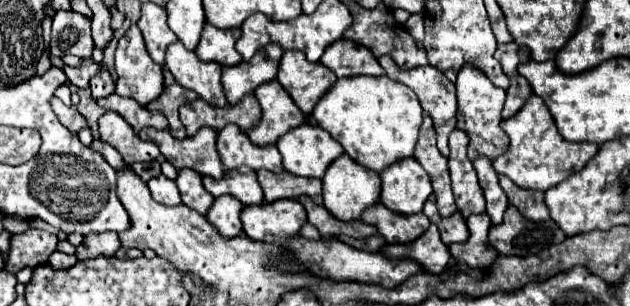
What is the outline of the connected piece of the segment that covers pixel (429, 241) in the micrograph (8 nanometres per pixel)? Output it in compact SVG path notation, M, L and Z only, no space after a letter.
M433 224L421 238L409 244L395 244L395 246L387 244L383 248L383 254L389 258L413 258L431 274L443 274L451 262L449 248L441 242L439 230Z

